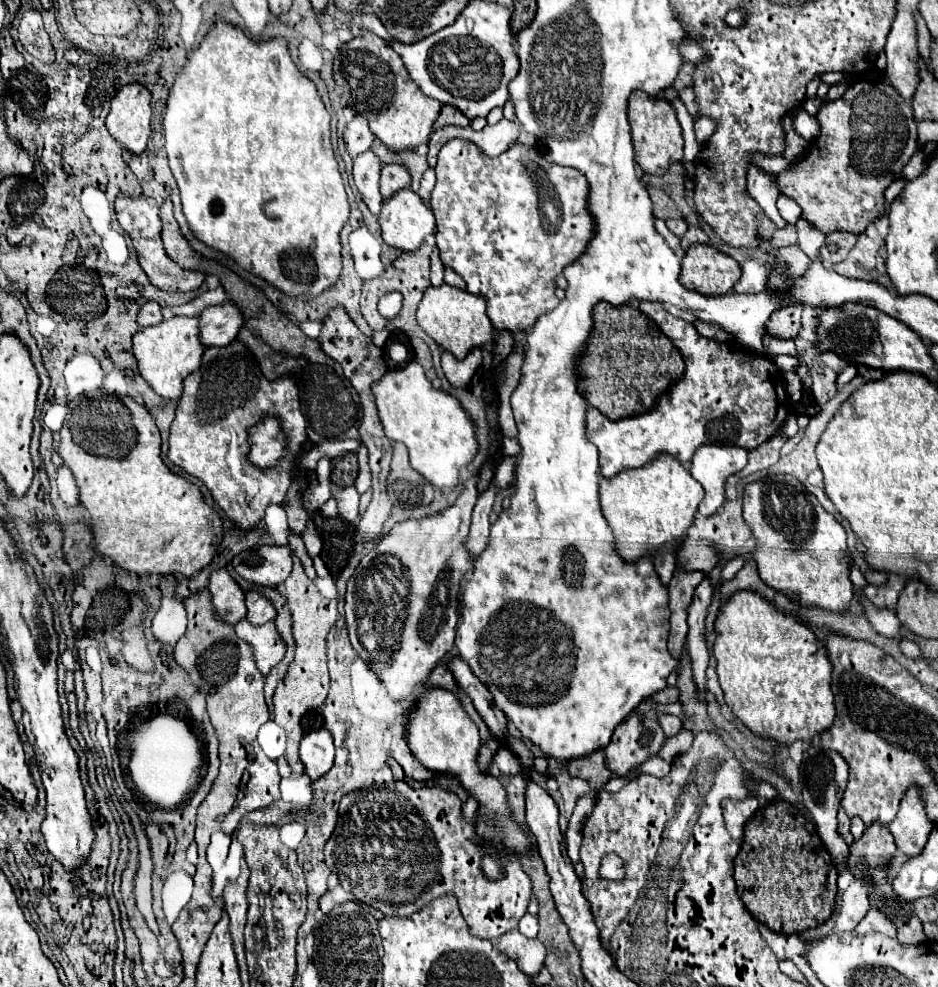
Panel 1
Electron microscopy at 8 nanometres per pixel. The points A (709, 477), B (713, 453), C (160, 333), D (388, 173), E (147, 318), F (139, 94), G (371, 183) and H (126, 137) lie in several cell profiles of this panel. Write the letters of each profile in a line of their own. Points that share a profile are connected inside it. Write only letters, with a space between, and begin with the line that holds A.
A B
C
D
E
F H
G

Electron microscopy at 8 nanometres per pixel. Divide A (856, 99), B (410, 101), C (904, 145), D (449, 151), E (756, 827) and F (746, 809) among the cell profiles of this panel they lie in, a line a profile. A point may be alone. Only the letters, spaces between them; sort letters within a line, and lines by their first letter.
A C
B
D
E
F

